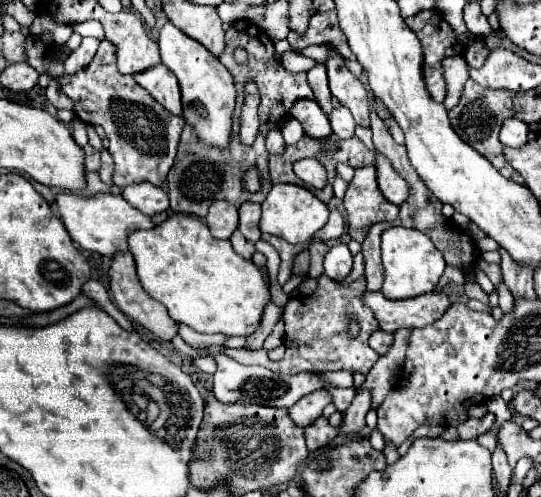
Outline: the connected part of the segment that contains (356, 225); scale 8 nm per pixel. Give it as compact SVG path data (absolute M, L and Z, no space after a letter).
M375 167L355 169L355 177L345 191L343 205L347 211L349 235L355 241L363 241L373 223L395 221L399 213L399 207L391 205L381 195L375 181Z

